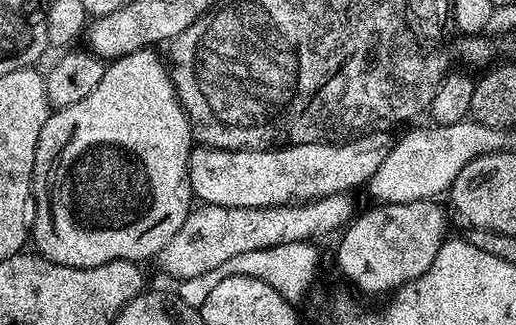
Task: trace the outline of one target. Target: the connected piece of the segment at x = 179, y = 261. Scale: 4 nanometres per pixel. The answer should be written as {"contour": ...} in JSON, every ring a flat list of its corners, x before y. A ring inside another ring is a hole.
{"contour":[[348,193,332,194,311,202,263,208,198,205,189,211,187,220,183,220,183,228,179,228,179,232,175,232,175,236,171,236,171,240,167,240,161,249,161,270,175,280,182,280,201,276,243,252,317,240,320,234,329,234,337,229,340,231,354,217,355,209,349,198,352,197]]}

